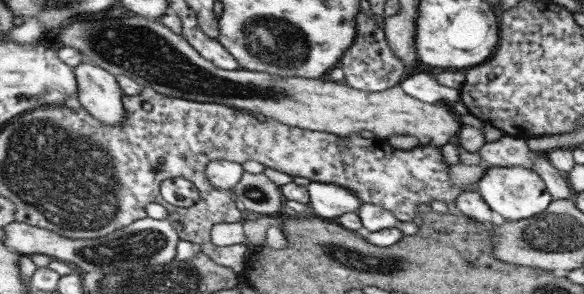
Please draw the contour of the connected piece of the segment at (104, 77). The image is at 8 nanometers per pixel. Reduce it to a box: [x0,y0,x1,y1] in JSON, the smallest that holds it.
[72,63,125,125]

